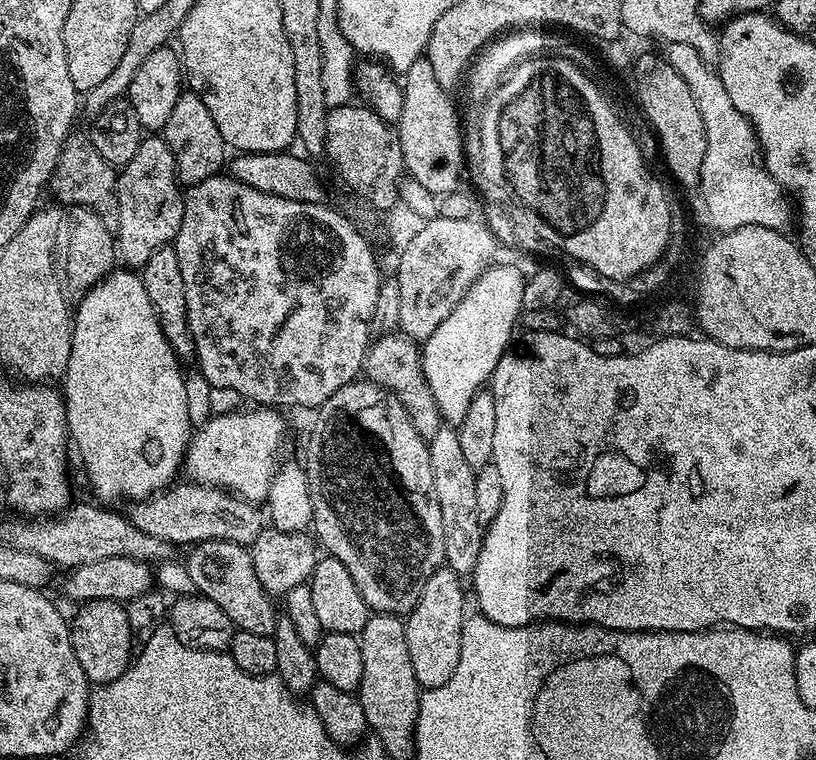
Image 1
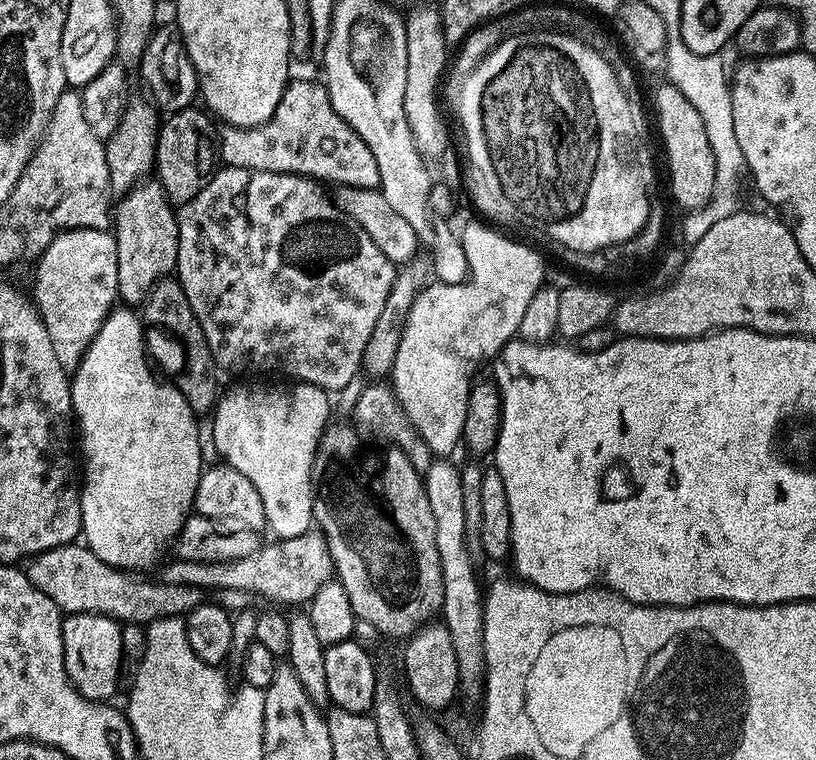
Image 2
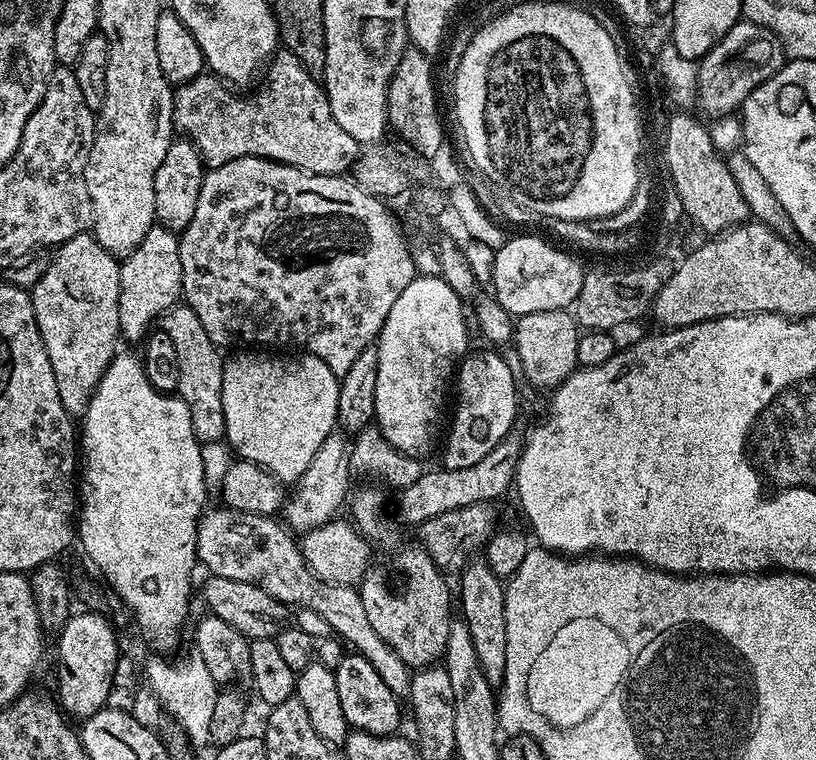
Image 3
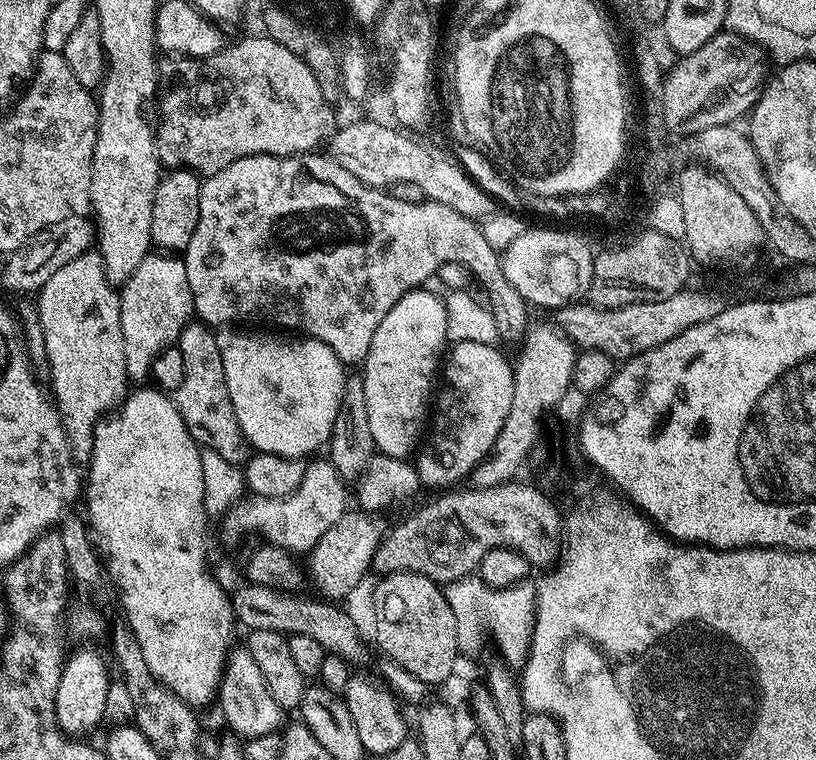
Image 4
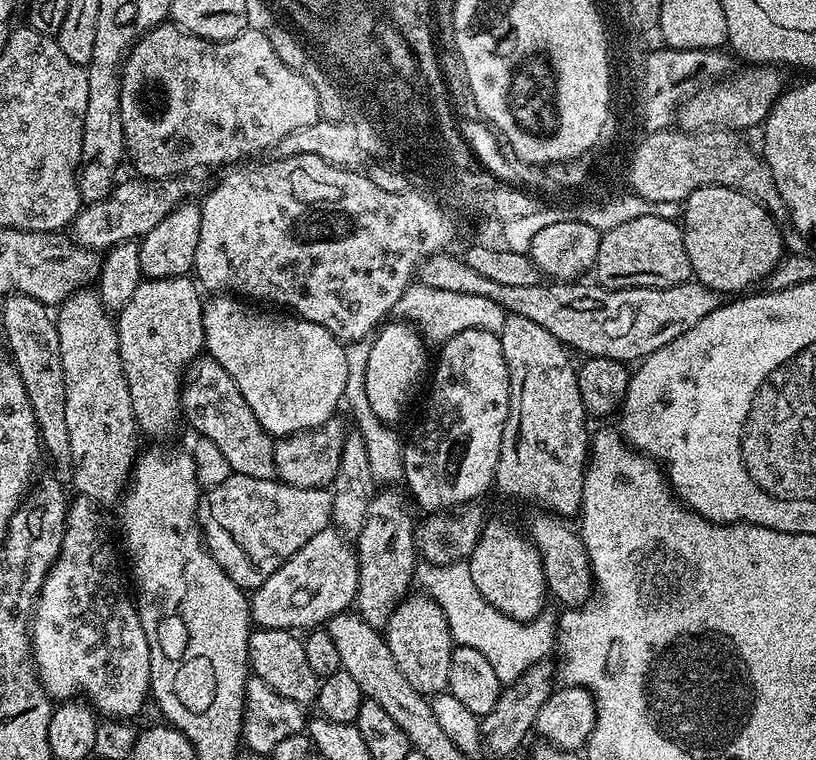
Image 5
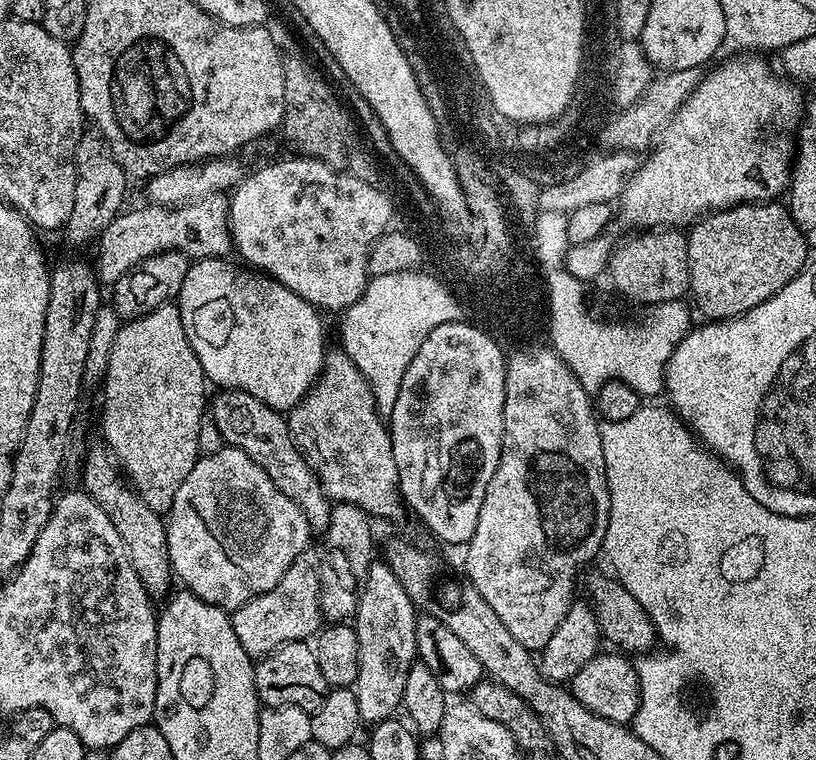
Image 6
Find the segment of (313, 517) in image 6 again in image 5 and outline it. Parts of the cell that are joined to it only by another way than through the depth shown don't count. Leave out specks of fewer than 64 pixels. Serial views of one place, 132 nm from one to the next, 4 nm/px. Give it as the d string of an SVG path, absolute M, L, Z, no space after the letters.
M211 358L201 359L195 368L192 381L190 376L180 394L180 411L186 424L193 428L196 436L210 438L210 442L222 450L235 475L273 479L276 476L274 437L260 425L258 418L254 418L254 412L246 406L234 378L230 378L219 362Z

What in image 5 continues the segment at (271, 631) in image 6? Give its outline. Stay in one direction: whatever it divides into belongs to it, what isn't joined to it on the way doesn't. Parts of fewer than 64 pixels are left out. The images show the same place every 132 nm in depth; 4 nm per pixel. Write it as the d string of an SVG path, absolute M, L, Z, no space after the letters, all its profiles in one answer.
M329 526L314 534L298 554L274 570L262 586L254 589L250 596L250 620L256 628L316 630L327 625L339 612L349 611L357 590L356 549L346 539L345 533Z

